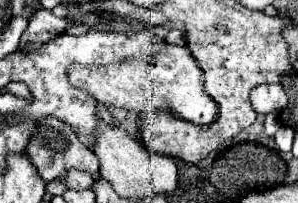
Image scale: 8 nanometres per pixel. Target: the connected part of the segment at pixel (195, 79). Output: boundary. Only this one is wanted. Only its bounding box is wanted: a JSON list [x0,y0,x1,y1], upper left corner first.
[70,45,218,125]

